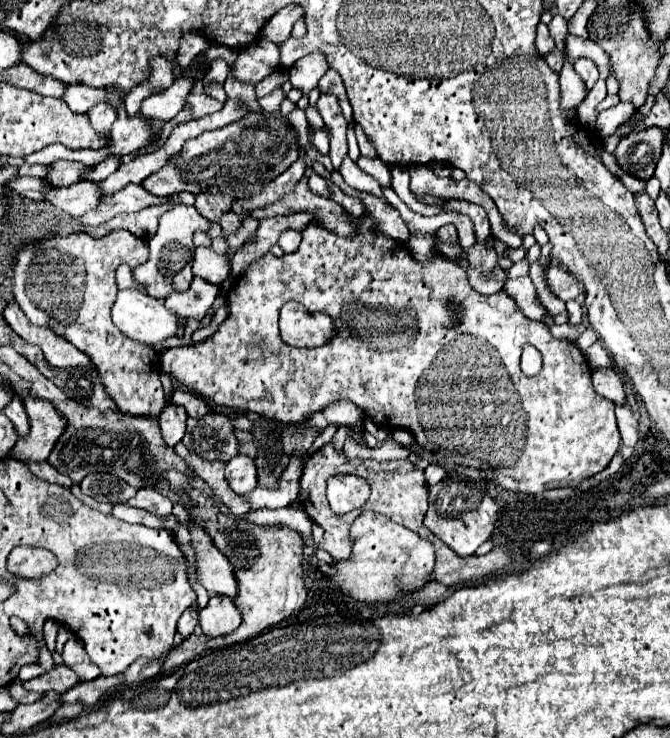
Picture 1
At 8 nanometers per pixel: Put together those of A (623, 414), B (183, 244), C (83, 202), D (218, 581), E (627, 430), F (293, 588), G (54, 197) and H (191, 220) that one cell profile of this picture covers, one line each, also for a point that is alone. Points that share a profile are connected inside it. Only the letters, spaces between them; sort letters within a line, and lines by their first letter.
A E
B H
C G
D
F

